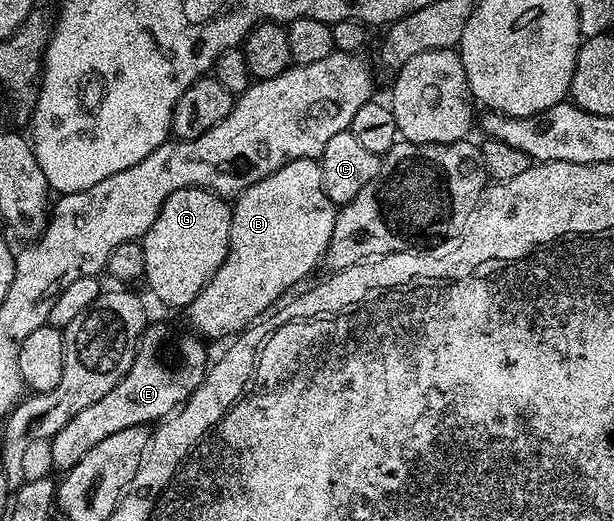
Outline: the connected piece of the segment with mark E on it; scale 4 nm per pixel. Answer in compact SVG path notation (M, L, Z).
M154 322L146 327L130 369L114 389L85 410L80 410L48 441L49 456L55 467L68 470L83 458L83 454L87 454L87 450L91 450L91 446L103 442L103 438L119 434L119 430L127 430L127 426L149 426L160 422L180 409L189 395L205 381L211 360L211 356L205 353L206 341L192 331L184 331Z

